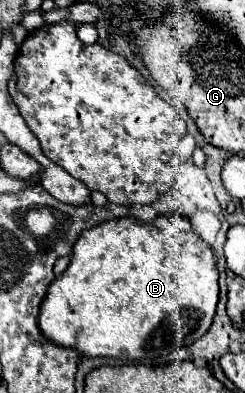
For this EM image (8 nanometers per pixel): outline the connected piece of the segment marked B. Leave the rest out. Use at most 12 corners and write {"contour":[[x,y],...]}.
{"contour":[[186,215],[84,231],[40,329],[86,357],[188,347],[218,303]]}

